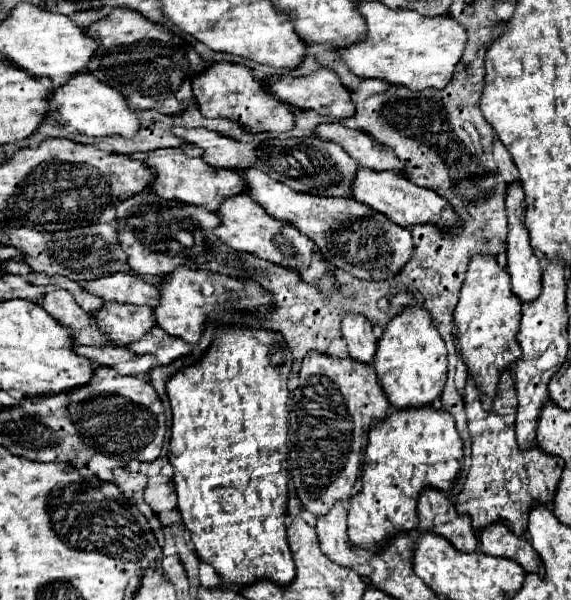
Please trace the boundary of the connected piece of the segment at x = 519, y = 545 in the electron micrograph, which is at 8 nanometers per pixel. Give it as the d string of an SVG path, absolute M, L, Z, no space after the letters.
M493 522L479 532L479 546L481 546L481 552L485 554L503 556L519 562L525 568L525 572L545 574L543 562L539 554L535 554L535 548L531 546L531 542L525 536L513 534L501 522Z

